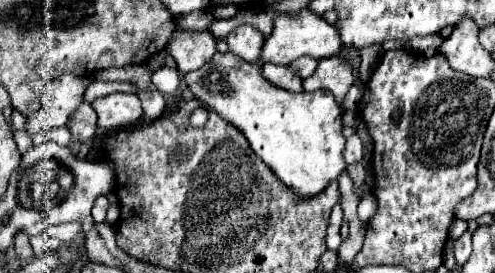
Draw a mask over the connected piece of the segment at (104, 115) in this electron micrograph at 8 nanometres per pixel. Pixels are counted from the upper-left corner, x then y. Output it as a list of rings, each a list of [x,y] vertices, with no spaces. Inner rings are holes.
[[[108,94],[102,98],[96,98],[92,102],[92,108],[98,114],[98,126],[102,130],[118,130],[118,128],[130,128],[136,126],[142,118],[142,106],[140,98],[136,94]]]

